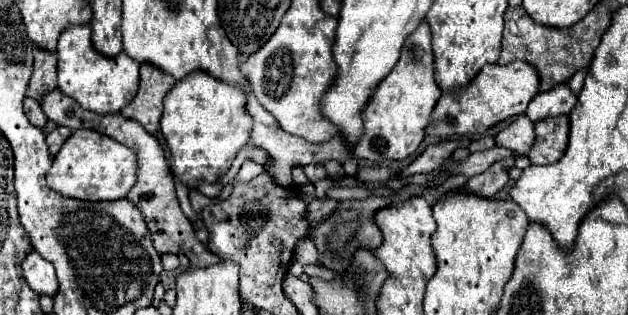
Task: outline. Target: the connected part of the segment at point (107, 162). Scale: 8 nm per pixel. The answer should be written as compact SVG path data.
M74 130L56 154L54 164L46 174L46 182L54 192L66 198L88 202L120 200L136 182L136 154L132 148L116 144L116 140L102 136L96 130Z

